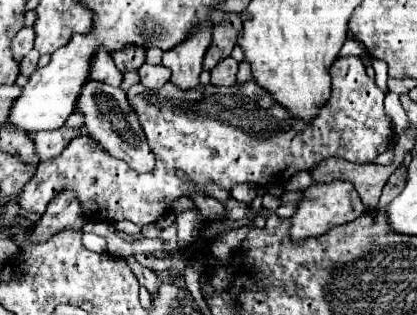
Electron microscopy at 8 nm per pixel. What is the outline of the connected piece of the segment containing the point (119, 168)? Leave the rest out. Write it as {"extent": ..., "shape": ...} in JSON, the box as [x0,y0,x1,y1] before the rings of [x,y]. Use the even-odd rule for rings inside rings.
{"extent":[20,57,392,227],"shape":[[[338,57],[330,75],[332,95],[310,121],[294,117],[254,79],[230,87],[198,85],[192,89],[180,89],[168,81],[158,91],[136,83],[130,87],[128,101],[156,155],[154,171],[140,175],[124,167],[124,161],[112,157],[96,139],[78,135],[58,157],[38,165],[36,175],[20,195],[20,205],[42,215],[58,193],[74,191],[86,221],[118,223],[126,219],[146,227],[168,215],[172,201],[190,197],[194,191],[206,195],[210,183],[226,191],[242,183],[278,185],[282,177],[286,183],[294,173],[308,171],[332,155],[352,163],[372,163],[380,155],[380,147],[384,153],[392,139],[392,125],[382,105],[384,93],[366,75],[360,57]],[[176,169],[184,171],[188,181],[176,177]]]}

